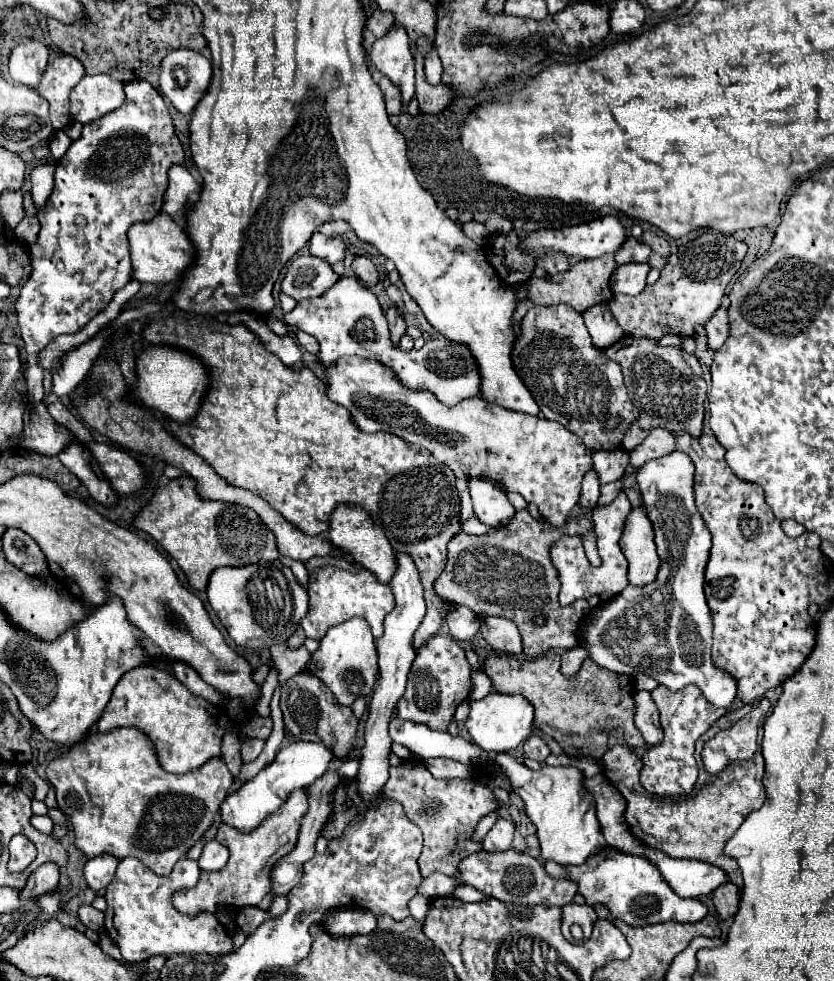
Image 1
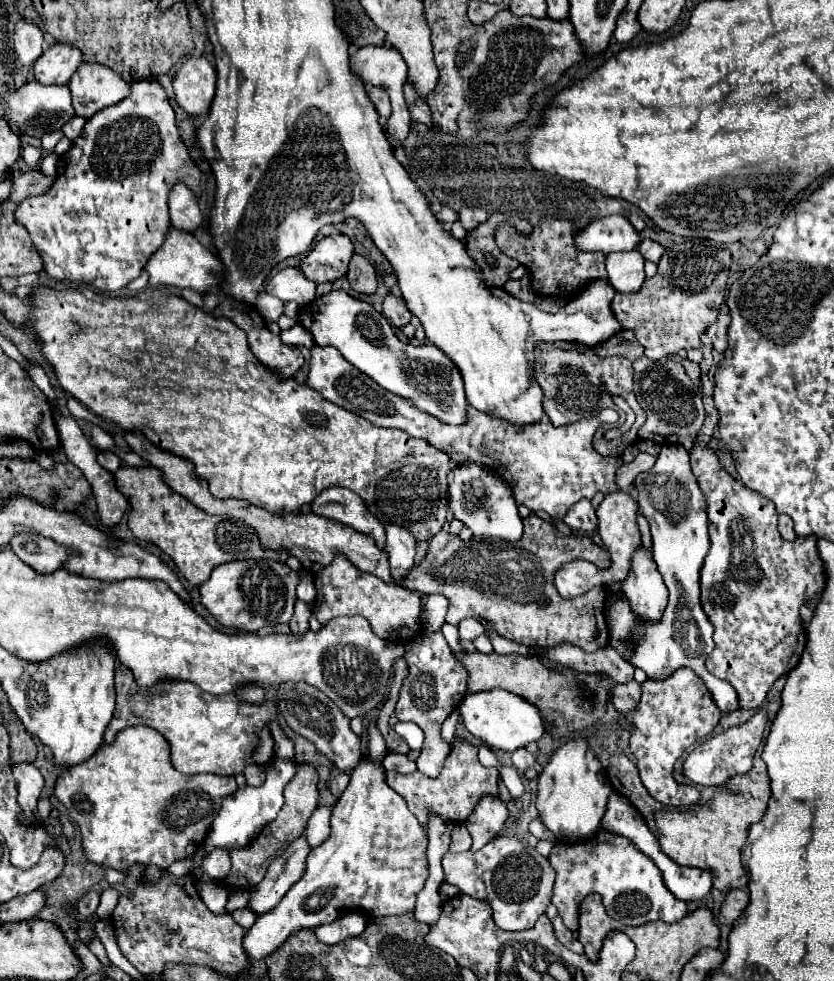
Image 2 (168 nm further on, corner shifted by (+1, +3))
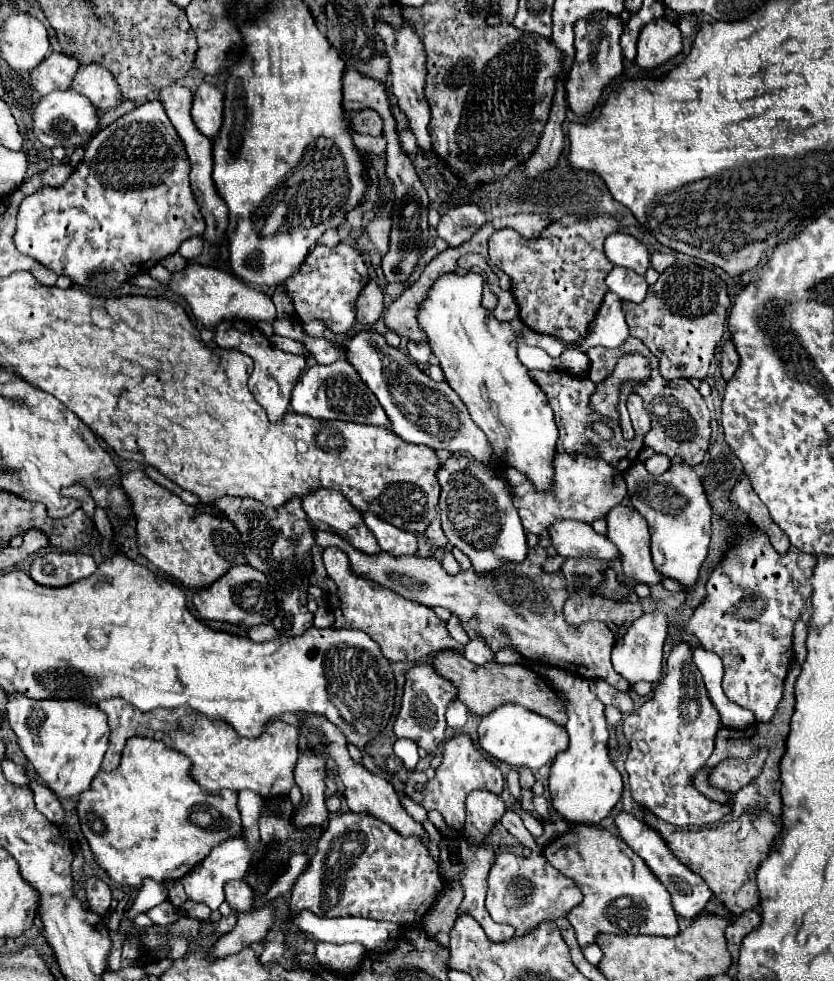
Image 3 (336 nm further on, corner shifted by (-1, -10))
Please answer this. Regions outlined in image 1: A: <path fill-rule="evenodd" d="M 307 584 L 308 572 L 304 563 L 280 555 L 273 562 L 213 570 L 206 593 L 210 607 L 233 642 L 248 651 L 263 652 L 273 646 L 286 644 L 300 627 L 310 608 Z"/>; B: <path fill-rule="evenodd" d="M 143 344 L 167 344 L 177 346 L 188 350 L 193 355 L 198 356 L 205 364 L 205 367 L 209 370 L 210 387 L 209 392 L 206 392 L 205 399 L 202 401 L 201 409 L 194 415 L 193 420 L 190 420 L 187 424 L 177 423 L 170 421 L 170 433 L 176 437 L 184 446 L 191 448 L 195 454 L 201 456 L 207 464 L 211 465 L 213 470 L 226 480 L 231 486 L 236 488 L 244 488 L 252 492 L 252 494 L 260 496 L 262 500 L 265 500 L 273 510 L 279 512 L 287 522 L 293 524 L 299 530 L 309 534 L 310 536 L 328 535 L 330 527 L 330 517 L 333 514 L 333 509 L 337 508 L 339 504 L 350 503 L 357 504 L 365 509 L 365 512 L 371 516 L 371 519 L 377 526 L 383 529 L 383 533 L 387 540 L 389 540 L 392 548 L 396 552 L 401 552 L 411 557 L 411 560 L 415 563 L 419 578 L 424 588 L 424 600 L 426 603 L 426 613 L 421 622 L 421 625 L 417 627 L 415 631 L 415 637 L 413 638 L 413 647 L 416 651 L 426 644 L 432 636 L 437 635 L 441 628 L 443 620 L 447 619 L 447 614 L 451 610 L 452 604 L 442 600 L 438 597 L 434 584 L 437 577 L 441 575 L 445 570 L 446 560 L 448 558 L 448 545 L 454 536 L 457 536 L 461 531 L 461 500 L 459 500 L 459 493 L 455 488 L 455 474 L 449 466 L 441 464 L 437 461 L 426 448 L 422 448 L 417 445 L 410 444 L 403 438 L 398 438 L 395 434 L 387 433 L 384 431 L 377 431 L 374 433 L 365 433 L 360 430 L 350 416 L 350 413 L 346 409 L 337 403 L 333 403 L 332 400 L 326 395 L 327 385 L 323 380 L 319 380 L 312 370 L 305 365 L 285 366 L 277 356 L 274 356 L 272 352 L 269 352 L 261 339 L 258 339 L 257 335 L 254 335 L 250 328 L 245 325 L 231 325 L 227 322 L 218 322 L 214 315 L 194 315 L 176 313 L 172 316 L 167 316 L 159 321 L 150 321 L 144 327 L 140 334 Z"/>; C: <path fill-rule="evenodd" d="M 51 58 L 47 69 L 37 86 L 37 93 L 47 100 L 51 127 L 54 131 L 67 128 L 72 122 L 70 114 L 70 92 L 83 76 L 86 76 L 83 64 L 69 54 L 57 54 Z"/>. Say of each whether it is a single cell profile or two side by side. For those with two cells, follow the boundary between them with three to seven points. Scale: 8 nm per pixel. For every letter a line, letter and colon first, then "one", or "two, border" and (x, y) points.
A: two, border (278, 558), (292, 572), (305, 587)
B: one
C: one

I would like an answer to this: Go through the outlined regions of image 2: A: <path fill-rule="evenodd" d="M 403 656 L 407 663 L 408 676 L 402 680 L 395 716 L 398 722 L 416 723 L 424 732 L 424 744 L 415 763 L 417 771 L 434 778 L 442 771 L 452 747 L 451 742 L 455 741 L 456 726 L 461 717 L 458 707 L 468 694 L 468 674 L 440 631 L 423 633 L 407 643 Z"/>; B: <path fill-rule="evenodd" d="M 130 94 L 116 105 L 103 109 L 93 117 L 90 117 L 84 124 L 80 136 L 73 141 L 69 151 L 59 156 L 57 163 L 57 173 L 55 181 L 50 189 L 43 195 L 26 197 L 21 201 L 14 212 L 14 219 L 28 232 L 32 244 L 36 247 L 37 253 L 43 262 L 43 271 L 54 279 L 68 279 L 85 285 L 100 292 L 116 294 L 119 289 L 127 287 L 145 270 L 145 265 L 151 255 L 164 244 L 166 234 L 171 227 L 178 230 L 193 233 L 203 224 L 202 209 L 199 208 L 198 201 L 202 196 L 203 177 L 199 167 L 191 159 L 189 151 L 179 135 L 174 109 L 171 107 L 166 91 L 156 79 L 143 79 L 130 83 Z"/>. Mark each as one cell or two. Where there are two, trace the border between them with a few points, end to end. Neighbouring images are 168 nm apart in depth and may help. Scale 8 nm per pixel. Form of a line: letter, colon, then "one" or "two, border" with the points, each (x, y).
A: two, border (457, 711), (455, 710), (442, 723), (440, 728), (441, 738), (450, 743)
B: two, border (198, 200), (184, 184), (178, 182), (168, 194), (168, 212), (172, 225)

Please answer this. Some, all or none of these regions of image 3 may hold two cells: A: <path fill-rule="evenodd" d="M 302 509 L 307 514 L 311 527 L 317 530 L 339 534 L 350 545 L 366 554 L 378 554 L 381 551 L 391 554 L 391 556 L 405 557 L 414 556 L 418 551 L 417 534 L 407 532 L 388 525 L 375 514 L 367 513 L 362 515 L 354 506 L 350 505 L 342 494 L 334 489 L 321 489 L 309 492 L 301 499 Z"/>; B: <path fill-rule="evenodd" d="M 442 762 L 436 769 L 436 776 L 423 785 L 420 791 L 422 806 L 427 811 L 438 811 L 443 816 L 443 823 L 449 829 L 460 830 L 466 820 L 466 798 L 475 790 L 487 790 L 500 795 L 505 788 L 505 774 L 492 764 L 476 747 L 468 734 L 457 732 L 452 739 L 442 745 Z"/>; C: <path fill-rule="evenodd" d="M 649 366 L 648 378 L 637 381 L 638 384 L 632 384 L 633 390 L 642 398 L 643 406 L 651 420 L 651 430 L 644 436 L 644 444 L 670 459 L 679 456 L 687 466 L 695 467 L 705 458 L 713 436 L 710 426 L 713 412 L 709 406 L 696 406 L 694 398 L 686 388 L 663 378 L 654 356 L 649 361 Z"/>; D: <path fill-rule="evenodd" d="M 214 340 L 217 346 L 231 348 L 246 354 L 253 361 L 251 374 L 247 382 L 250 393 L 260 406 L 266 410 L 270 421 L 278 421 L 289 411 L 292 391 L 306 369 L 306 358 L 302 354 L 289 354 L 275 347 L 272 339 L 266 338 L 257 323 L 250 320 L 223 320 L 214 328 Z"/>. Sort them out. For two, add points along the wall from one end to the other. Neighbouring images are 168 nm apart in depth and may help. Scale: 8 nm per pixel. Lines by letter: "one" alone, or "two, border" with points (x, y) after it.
A: two, border (363, 515), (365, 525), (374, 536), (381, 550)
B: one
C: one
D: one

